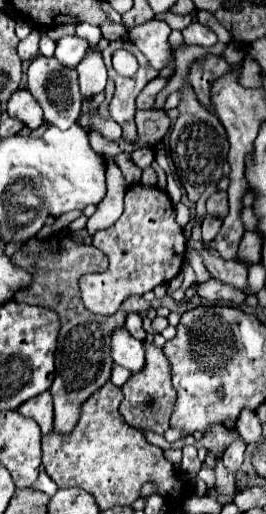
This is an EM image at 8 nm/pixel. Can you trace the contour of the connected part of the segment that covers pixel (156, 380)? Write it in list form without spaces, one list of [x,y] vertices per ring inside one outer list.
[[[146,344],[146,364],[140,372],[128,378],[128,384],[122,386],[124,400],[120,404],[120,414],[124,420],[138,430],[150,430],[154,434],[164,434],[168,430],[168,422],[172,416],[172,408],[176,404],[176,390],[170,382],[170,366],[162,350],[154,344]]]

